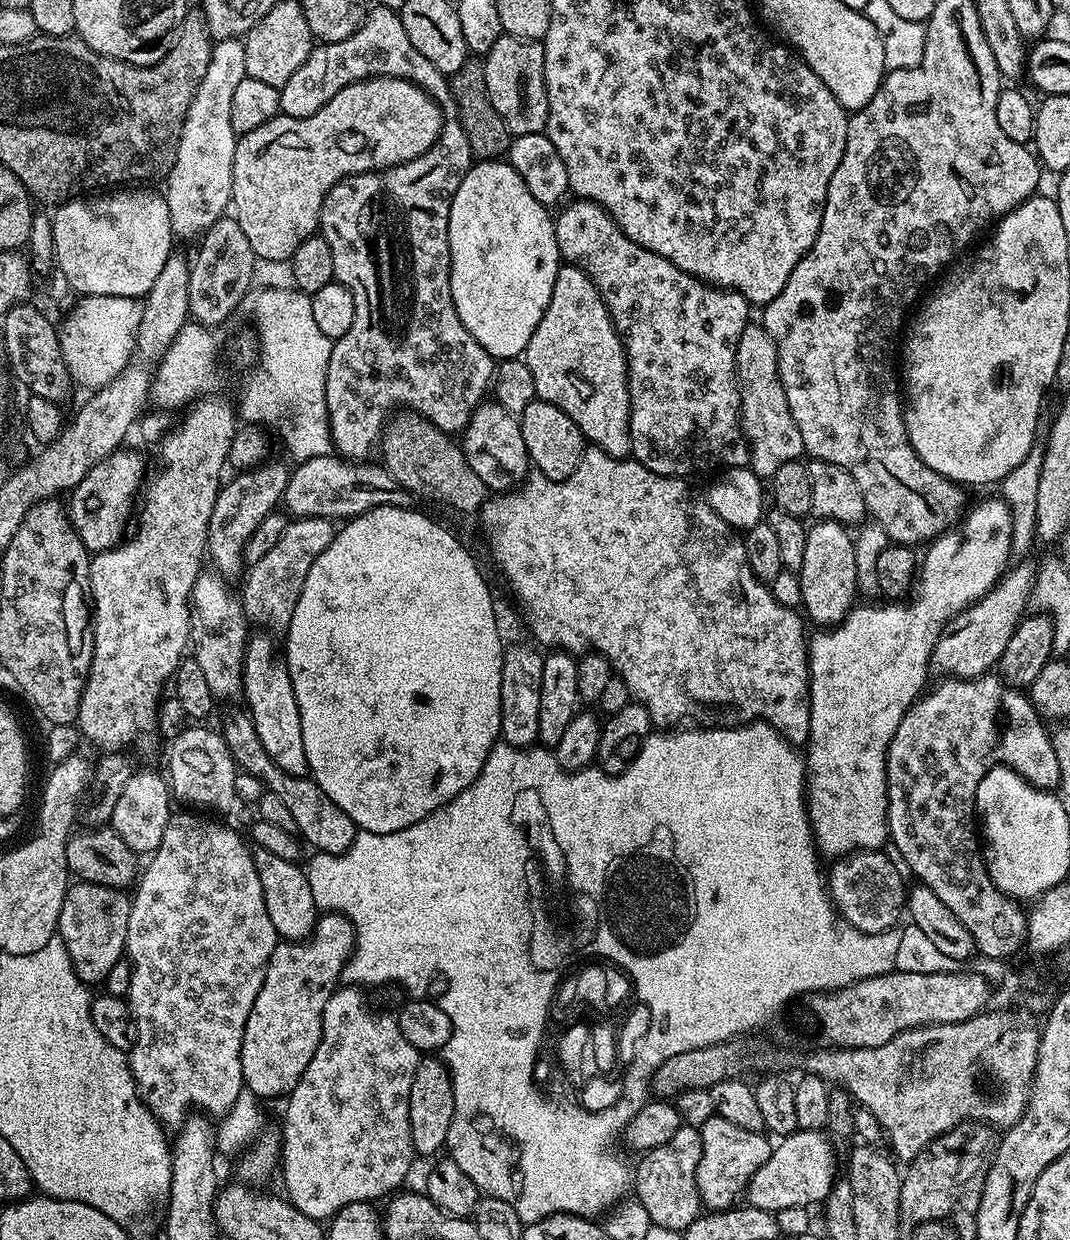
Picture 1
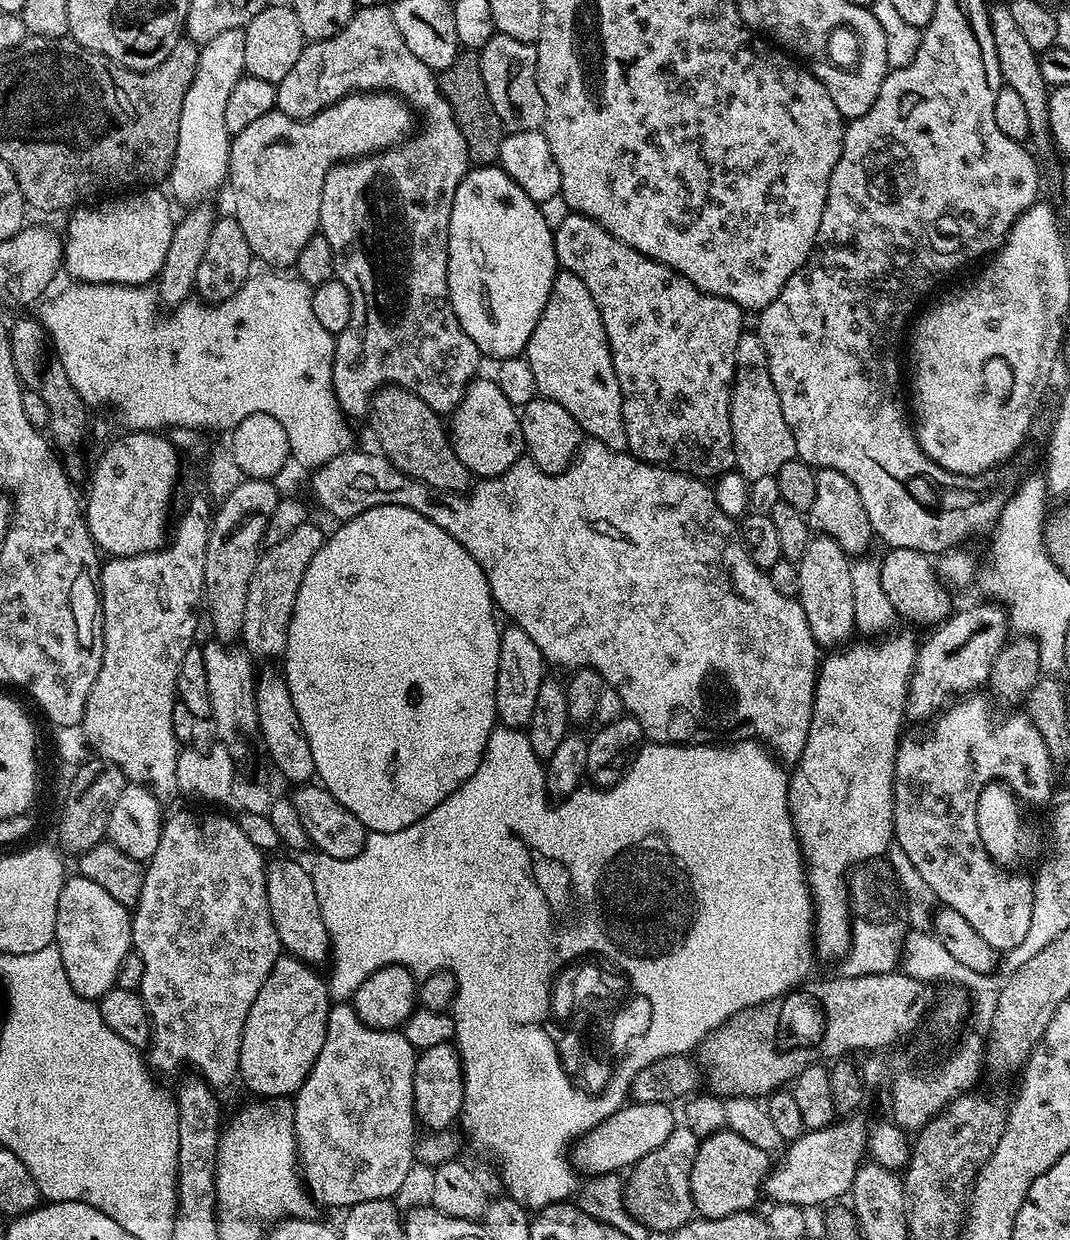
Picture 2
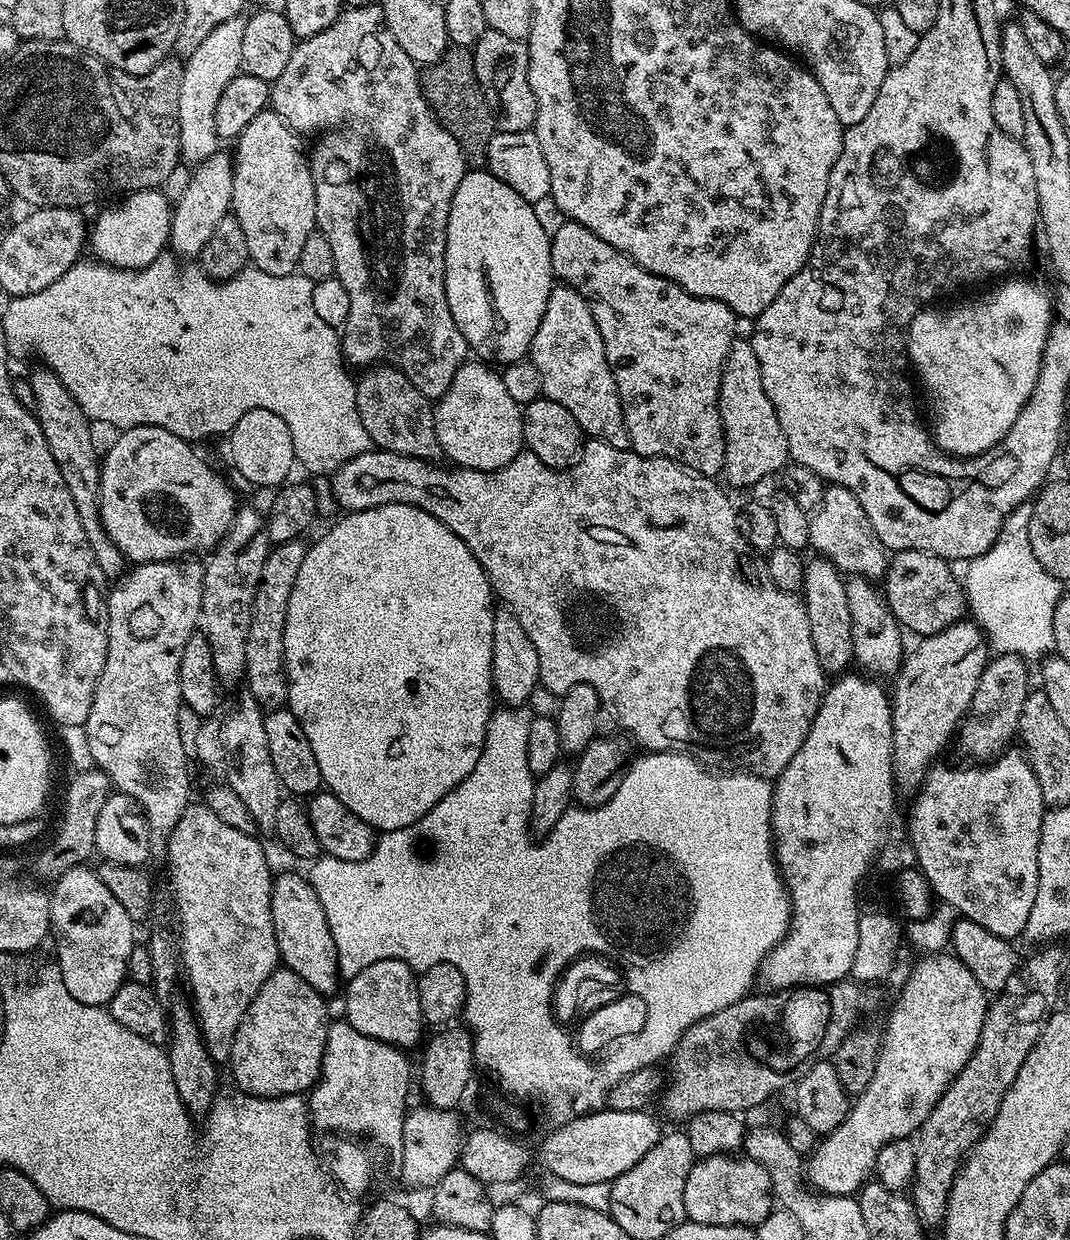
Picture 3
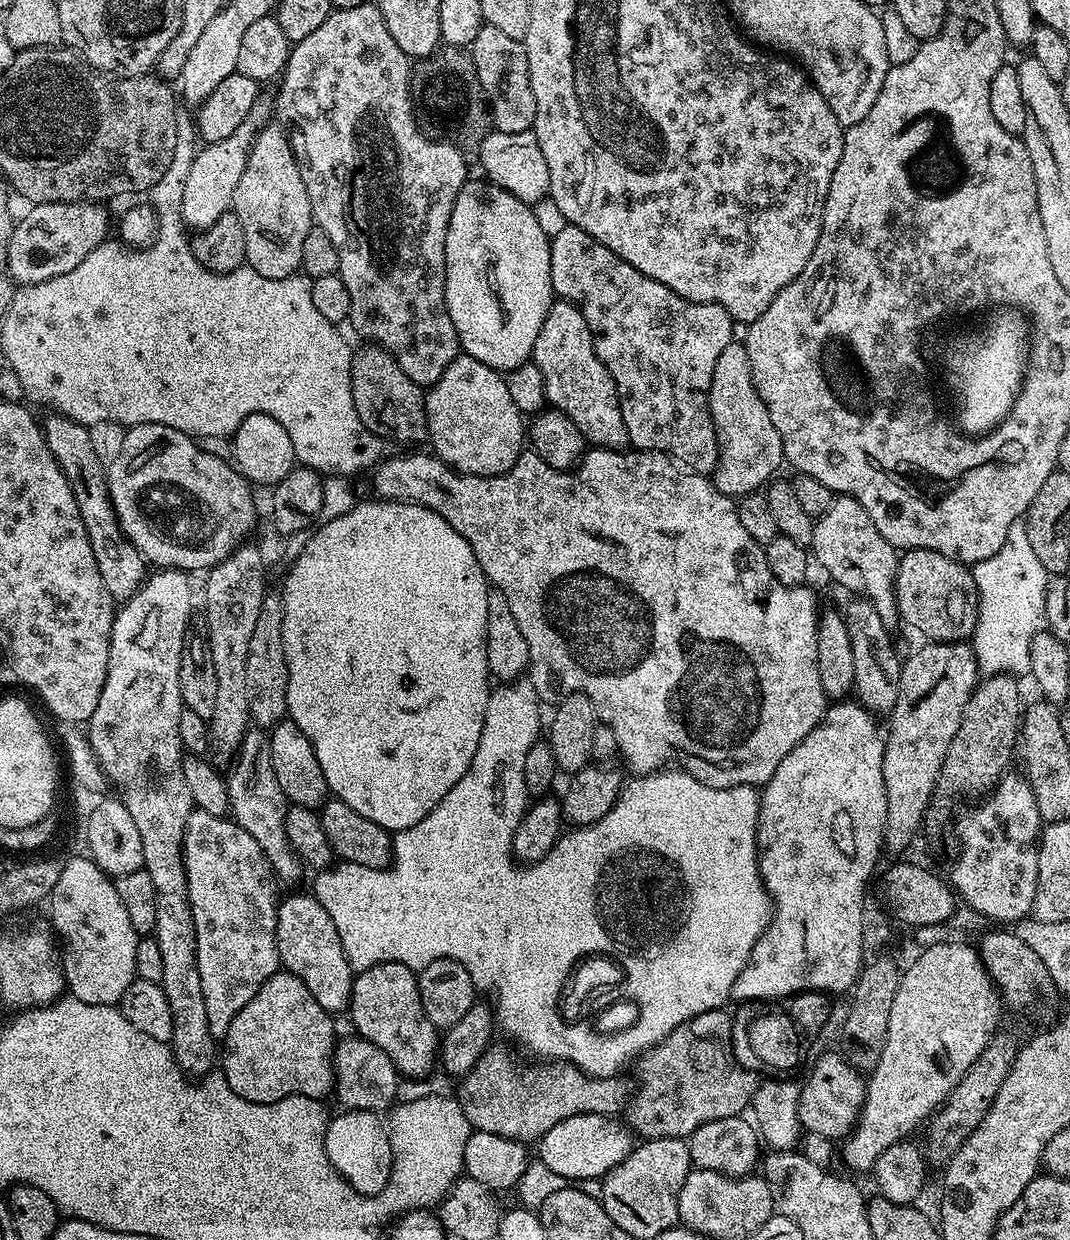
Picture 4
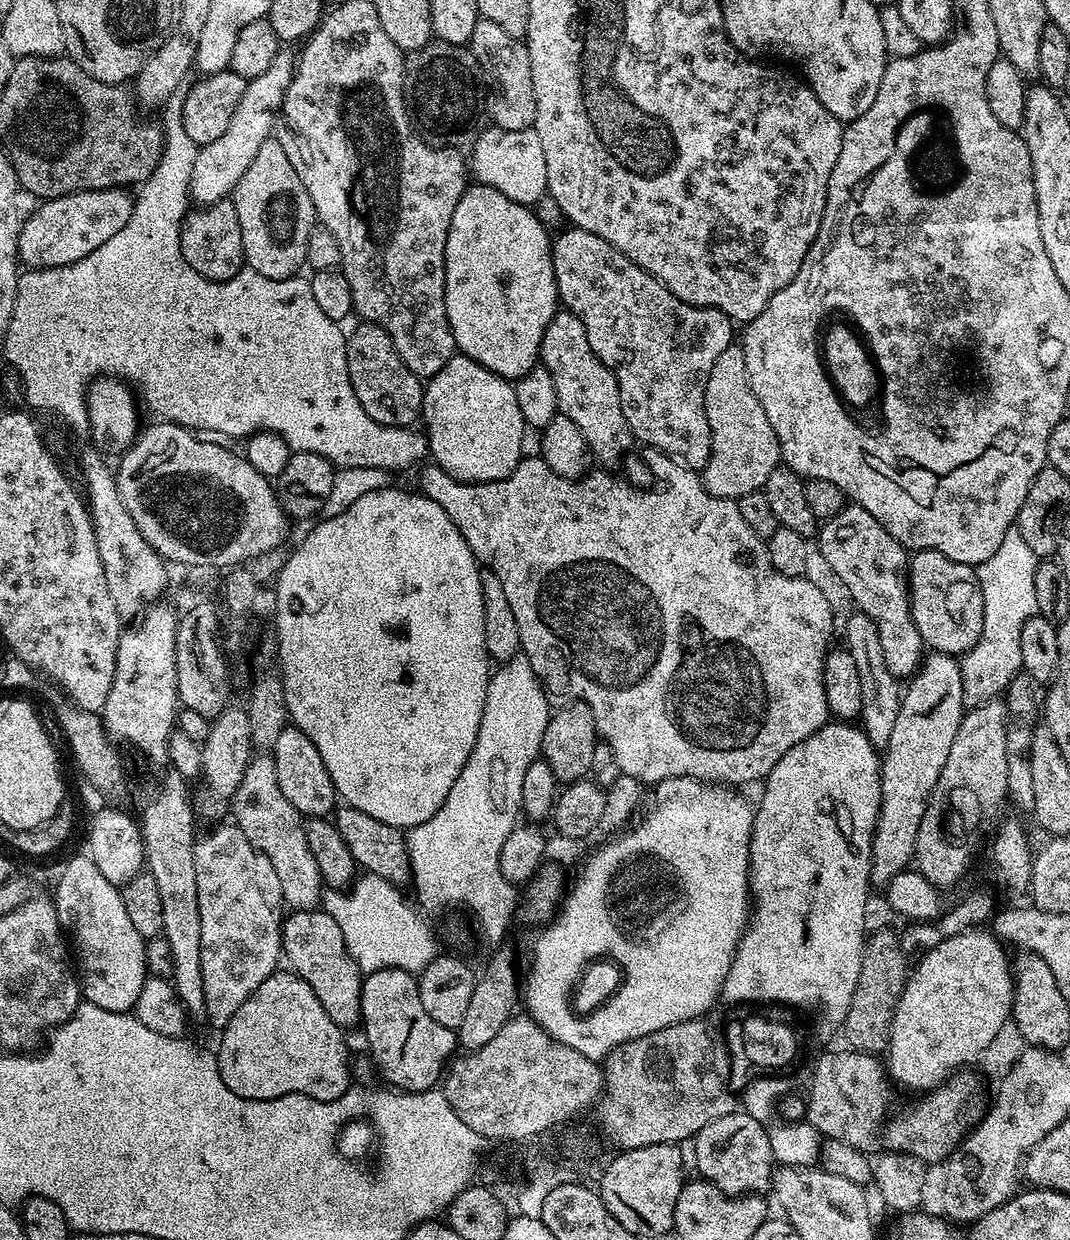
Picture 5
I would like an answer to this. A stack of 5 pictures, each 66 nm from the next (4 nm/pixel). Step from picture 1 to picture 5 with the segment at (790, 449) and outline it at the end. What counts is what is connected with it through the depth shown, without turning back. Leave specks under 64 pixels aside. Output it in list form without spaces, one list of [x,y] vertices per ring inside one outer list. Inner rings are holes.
[[[733,342],[718,354],[714,362],[714,370],[710,370],[710,378],[706,382],[706,422],[710,422],[712,431],[712,449],[702,473],[704,488],[710,494],[721,496],[727,500],[739,500],[742,494],[759,492],[763,489],[766,478],[781,467],[780,443],[774,434],[774,426],[766,419],[766,410],[762,410],[762,402],[754,398],[754,390],[750,390],[750,378],[746,374],[746,354],[739,343]]]

